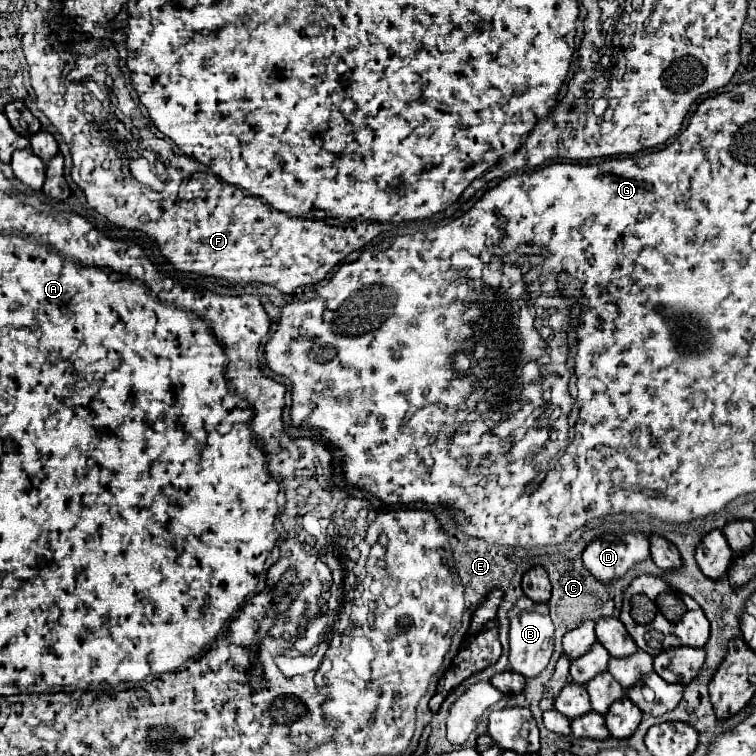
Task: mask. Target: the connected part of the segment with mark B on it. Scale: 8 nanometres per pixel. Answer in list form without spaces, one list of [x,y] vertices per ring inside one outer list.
[[[519,597],[509,611],[509,663],[511,669],[523,677],[539,675],[553,653],[553,623],[547,611],[547,603],[535,603],[529,597]]]

